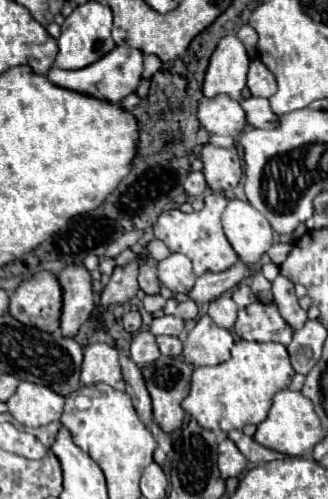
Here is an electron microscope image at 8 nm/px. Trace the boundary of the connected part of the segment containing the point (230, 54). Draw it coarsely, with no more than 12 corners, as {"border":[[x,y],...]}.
{"border":[[236,36],[210,56],[204,96],[242,100],[248,56]]}

